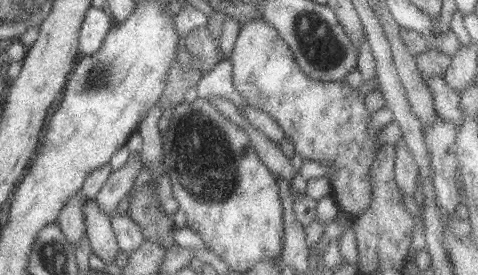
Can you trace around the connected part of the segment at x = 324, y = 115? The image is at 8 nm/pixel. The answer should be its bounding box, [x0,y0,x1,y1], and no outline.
[230,19,379,218]

